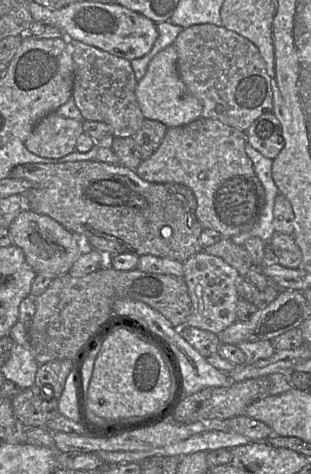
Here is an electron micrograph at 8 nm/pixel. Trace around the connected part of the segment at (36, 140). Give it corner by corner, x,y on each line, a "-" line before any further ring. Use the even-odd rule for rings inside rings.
54,112
38,121
24,145
35,155
58,159
76,151
77,140
83,133
81,121

